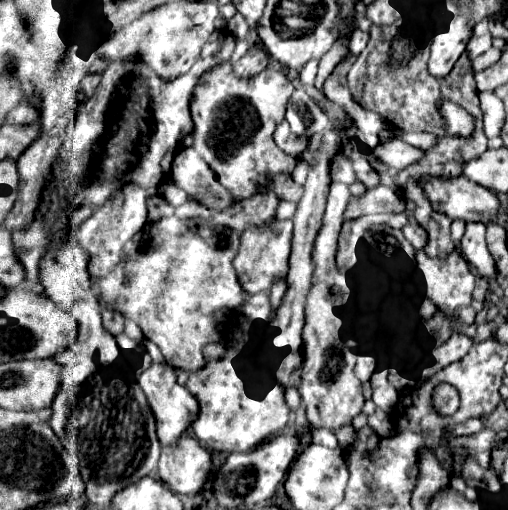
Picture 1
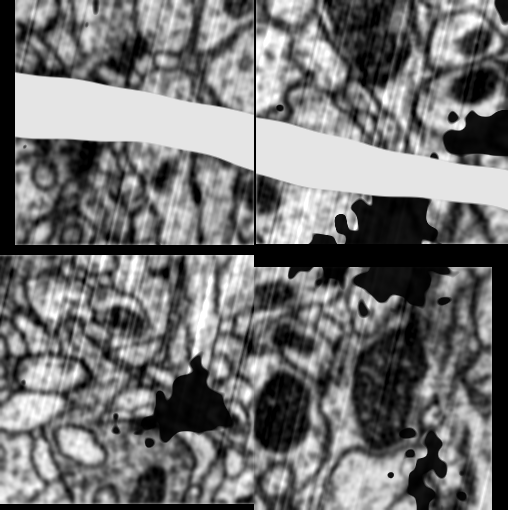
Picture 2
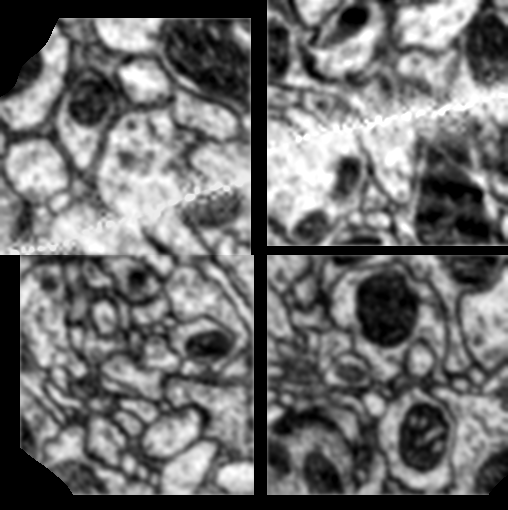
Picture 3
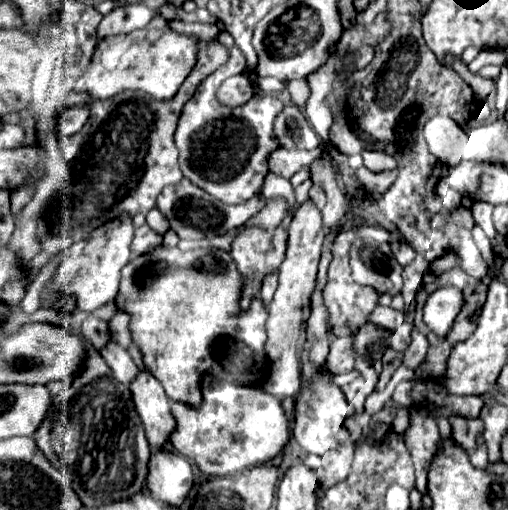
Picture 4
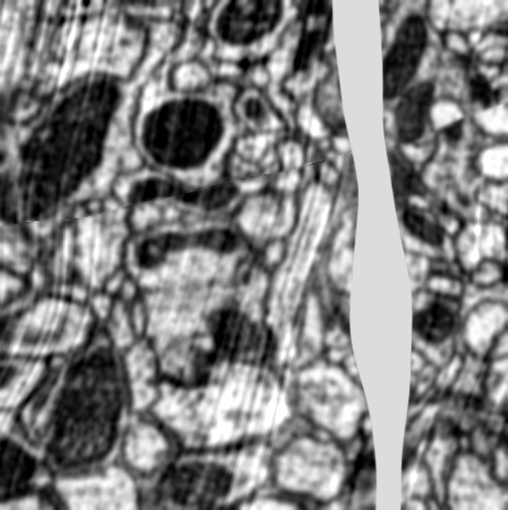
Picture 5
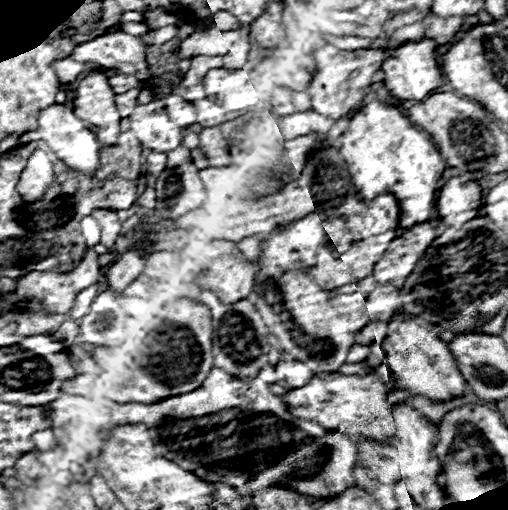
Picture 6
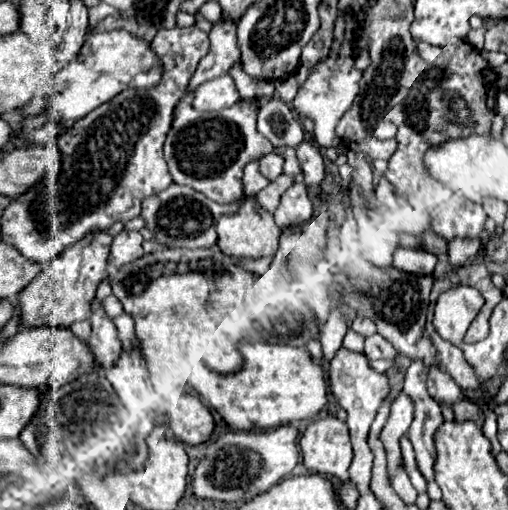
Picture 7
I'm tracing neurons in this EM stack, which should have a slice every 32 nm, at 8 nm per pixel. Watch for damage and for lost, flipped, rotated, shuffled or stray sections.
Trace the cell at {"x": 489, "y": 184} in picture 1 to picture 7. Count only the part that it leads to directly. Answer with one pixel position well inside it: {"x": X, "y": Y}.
{"x": 465, "y": 163}

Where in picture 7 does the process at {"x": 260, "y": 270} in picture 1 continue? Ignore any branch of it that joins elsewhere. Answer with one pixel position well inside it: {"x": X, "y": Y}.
{"x": 251, "y": 234}

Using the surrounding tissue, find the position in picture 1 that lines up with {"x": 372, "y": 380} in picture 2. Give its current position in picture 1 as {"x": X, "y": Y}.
{"x": 134, "y": 142}

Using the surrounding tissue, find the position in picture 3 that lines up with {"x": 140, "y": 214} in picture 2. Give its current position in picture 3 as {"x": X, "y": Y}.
{"x": 148, "y": 259}

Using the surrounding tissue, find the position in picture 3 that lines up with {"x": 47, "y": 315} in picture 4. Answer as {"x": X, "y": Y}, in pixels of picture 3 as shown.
{"x": 365, "y": 77}

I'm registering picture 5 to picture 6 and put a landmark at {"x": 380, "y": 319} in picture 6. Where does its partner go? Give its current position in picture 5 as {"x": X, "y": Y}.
{"x": 108, "y": 315}

